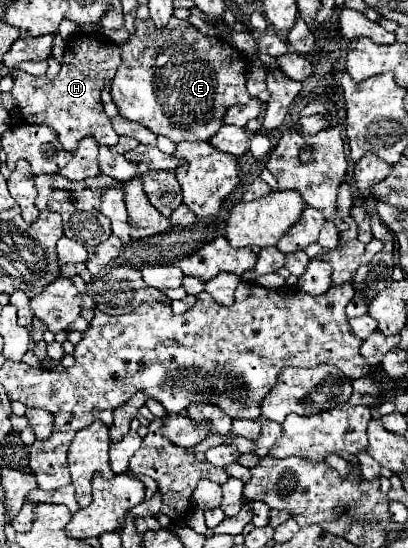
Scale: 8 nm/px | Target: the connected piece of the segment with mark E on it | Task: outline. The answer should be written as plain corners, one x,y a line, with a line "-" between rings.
136,20
136,32
122,46
122,64
116,70
110,92
120,114
132,122
162,134
172,142
210,140
224,124
224,112
232,104
250,102
246,90
248,60
240,50
220,38
204,36
194,26
156,30
150,20

